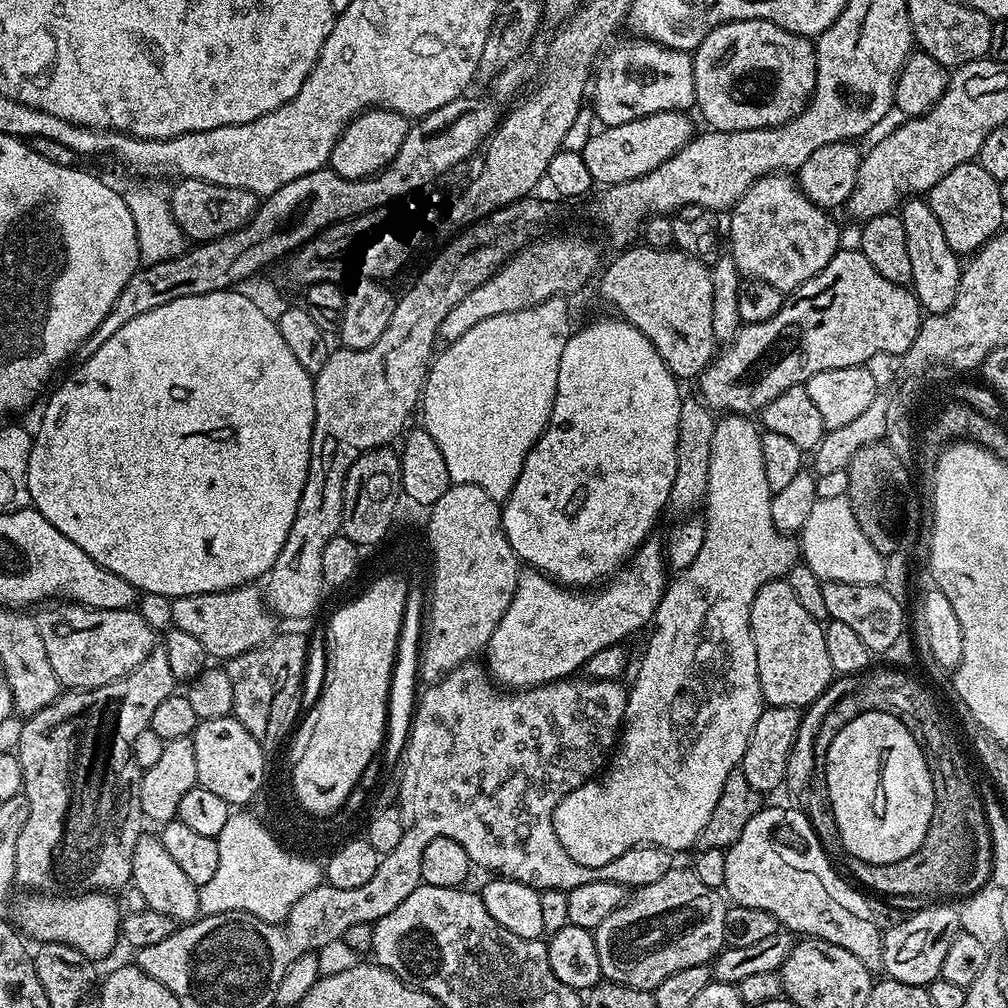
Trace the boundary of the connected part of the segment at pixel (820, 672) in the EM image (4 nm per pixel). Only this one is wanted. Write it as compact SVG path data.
M787 579L771 580L758 590L750 606L750 630L758 654L758 678L765 705L804 710L832 683L834 673L830 654L826 654L824 624L806 614Z

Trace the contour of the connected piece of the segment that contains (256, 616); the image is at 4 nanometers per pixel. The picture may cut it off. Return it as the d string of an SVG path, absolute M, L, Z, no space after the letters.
M255 583L243 584L240 588L230 588L221 592L186 594L172 600L172 622L178 630L186 630L202 642L209 657L227 662L233 656L241 656L276 636L277 617L270 611L264 593Z

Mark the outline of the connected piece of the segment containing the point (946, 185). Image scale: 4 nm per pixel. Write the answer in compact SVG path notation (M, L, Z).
M978 162L954 166L942 182L938 182L926 194L930 210L934 210L934 218L942 225L942 234L946 234L946 242L957 254L975 253L987 240L992 239L1005 223L1006 206L1000 193L1001 181L996 180Z

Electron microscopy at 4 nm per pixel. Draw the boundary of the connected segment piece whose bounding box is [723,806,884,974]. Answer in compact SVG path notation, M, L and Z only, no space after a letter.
M761 807L760 812L746 822L742 834L738 834L738 842L731 844L724 853L726 882L723 891L732 904L766 910L766 914L774 914L781 929L804 938L842 946L842 950L850 950L854 958L862 961L869 972L879 973L884 967L882 929L870 922L864 912L861 916L852 916L852 912L848 912L849 901L840 897L835 879L830 878L826 884L820 884L816 876L808 876L808 872L792 868L792 864L788 864L788 860L772 848L772 840L812 840L817 835L817 829L812 828L811 822L798 809Z

